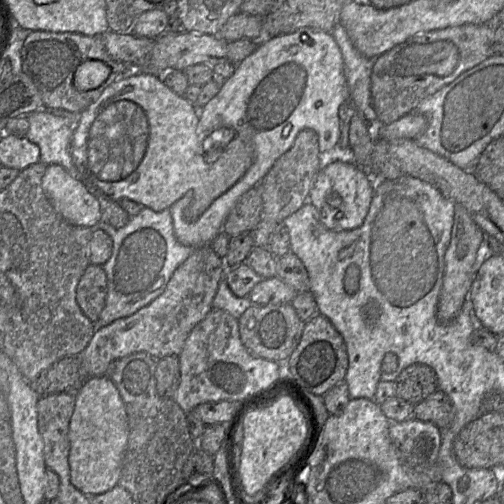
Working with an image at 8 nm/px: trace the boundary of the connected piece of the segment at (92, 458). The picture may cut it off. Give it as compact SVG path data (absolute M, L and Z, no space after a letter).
M105 375L89 377L75 393L69 424L71 483L84 494L103 494L118 485L128 442L128 418L114 383Z

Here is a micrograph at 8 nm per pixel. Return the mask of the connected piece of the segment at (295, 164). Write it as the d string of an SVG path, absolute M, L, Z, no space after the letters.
M313 130L300 131L291 148L276 160L256 186L261 193L263 207L259 223L250 232L254 246L268 247L270 235L275 228L308 201L310 189L320 170L319 153L317 133Z

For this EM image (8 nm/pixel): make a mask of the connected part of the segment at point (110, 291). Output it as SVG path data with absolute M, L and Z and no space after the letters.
M143 208L122 228L116 229L109 224L107 227L100 221L96 229L107 233L113 242L112 254L102 265L107 277L107 295L96 328L127 318L151 303L164 291L174 271L194 250L176 239L169 209L156 212Z

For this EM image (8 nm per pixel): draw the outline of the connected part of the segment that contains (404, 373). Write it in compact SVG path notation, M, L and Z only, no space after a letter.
M415 363L401 371L395 380L396 396L413 405L438 389L435 371L426 364Z

